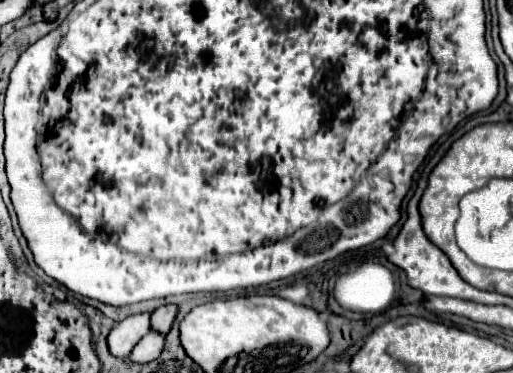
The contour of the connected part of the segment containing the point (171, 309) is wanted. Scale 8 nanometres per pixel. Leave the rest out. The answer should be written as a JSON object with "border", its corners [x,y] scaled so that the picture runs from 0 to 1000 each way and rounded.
{"border":[[[322,818],[294,839],[294,887],[314,887],[314,898],[329,893],[333,866],[345,845],[345,818]]]}

